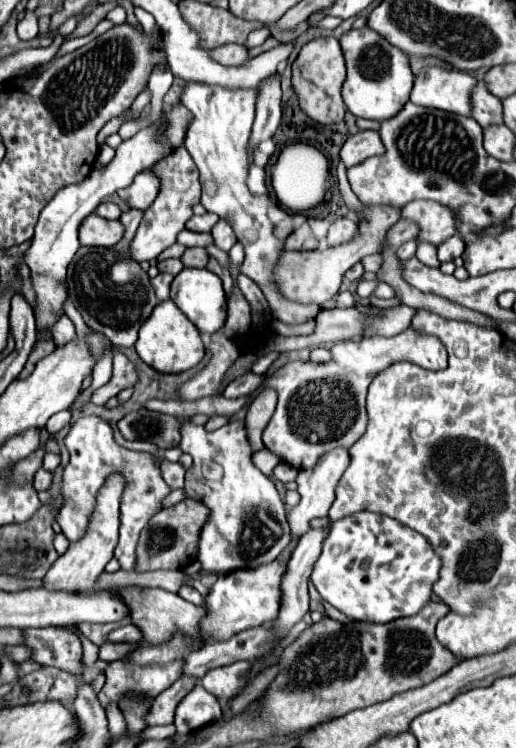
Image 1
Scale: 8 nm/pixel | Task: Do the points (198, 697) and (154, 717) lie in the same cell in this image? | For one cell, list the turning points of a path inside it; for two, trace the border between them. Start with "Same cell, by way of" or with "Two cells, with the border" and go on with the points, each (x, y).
Two cells, with the border (173, 724), (177, 704), (199, 682)

